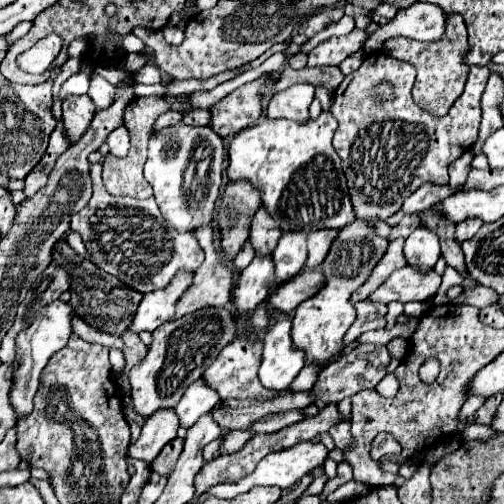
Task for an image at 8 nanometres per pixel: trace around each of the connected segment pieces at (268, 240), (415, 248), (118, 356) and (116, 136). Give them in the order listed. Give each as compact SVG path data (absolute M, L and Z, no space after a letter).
M261 205L259 211L251 219L251 237L249 239L255 247L255 251L257 253L273 253L275 241L279 237L281 237L279 225L275 223L275 219L271 219L267 209Z
M425 225L415 229L405 241L405 257L409 265L431 269L439 259L439 235Z
M111 347L109 348L109 360L113 370L117 372L119 376L122 375L122 369L125 364L123 353L118 349Z
M117 127L109 137L107 137L107 145L109 145L109 153L115 157L123 157L125 155L125 145L129 145L129 133L125 127Z

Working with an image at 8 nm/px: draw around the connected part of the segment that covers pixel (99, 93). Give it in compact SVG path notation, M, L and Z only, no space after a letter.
M93 75L91 77L91 87L89 87L89 97L93 99L93 103L97 105L97 109L105 109L107 105L111 105L113 101L113 93L115 93L115 87L105 81L101 75Z

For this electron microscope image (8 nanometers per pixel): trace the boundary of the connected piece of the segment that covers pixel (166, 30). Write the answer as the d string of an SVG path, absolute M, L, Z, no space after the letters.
M166 26L162 29L165 40L170 45L180 45L184 39L184 32L177 26Z

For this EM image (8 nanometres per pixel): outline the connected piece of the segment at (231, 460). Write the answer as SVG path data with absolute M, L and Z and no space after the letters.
M327 405L319 411L319 415L315 417L309 417L305 421L299 421L291 427L285 427L277 433L261 433L261 435L253 435L251 441L247 441L243 445L241 451L237 453L231 453L231 455L219 455L215 457L213 461L205 461L203 467L199 469L199 473L195 475L195 499L199 499L203 493L207 493L211 487L219 485L219 483L237 483L239 479L251 475L251 471L257 467L257 463L271 451L281 451L281 449L289 449L301 441L309 441L313 437L317 437L319 433L323 431L329 431L331 425L335 425L339 421L339 411L337 411L337 405Z

